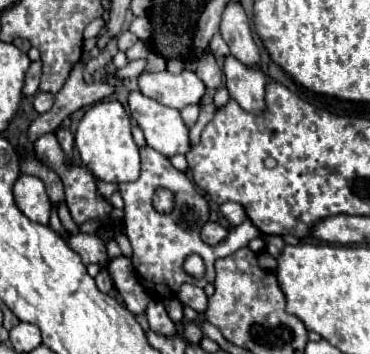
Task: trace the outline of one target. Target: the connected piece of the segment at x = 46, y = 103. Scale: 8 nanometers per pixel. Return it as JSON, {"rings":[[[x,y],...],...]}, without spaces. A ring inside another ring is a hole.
{"rings":[[[37,92],[33,106],[35,106],[37,112],[47,112],[53,106],[53,102],[55,102],[53,94],[49,94],[49,92]]]}

